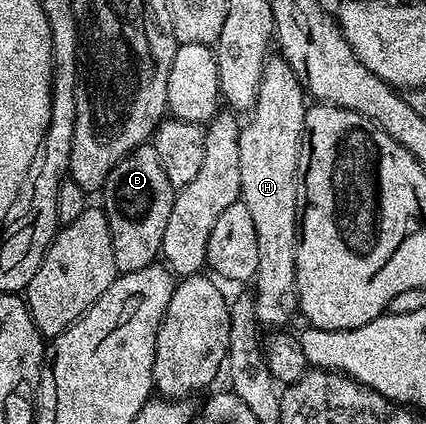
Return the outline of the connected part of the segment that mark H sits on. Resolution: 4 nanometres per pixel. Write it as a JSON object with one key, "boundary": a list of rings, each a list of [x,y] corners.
{"boundary":[[[274,55],[267,60],[260,85],[258,87],[258,94],[254,100],[254,108],[249,110],[248,117],[250,122],[241,126],[241,133],[239,135],[240,145],[240,200],[248,207],[248,212],[252,215],[252,224],[256,227],[256,247],[258,248],[258,275],[252,282],[252,296],[255,303],[255,315],[259,326],[274,325],[270,327],[286,327],[290,321],[290,316],[296,313],[298,309],[298,288],[296,287],[296,251],[298,250],[298,234],[300,232],[300,162],[302,160],[302,143],[306,128],[304,127],[304,119],[306,118],[306,110],[308,108],[308,97],[304,92],[302,85],[298,82],[298,76],[292,71],[292,67],[288,65],[285,58],[281,55]]]}

